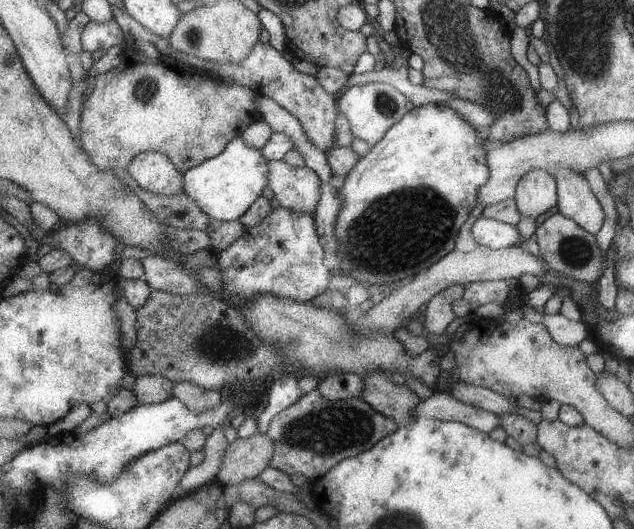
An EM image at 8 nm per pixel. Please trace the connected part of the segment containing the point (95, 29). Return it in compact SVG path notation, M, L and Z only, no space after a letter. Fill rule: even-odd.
M112 17L106 23L98 23L90 20L81 33L81 43L83 49L92 55L97 51L108 51L114 45L120 45L124 42L122 29Z

